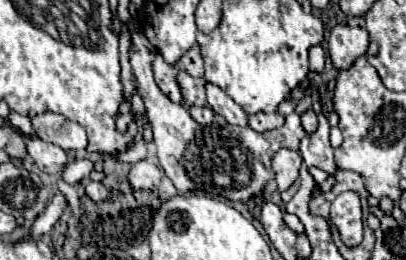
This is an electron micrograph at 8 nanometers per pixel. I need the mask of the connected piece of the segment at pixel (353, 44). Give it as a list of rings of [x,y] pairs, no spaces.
[[[338,24],[332,28],[328,38],[328,52],[336,70],[350,68],[356,58],[364,56],[368,50],[368,32],[364,28],[352,28],[348,24]]]

